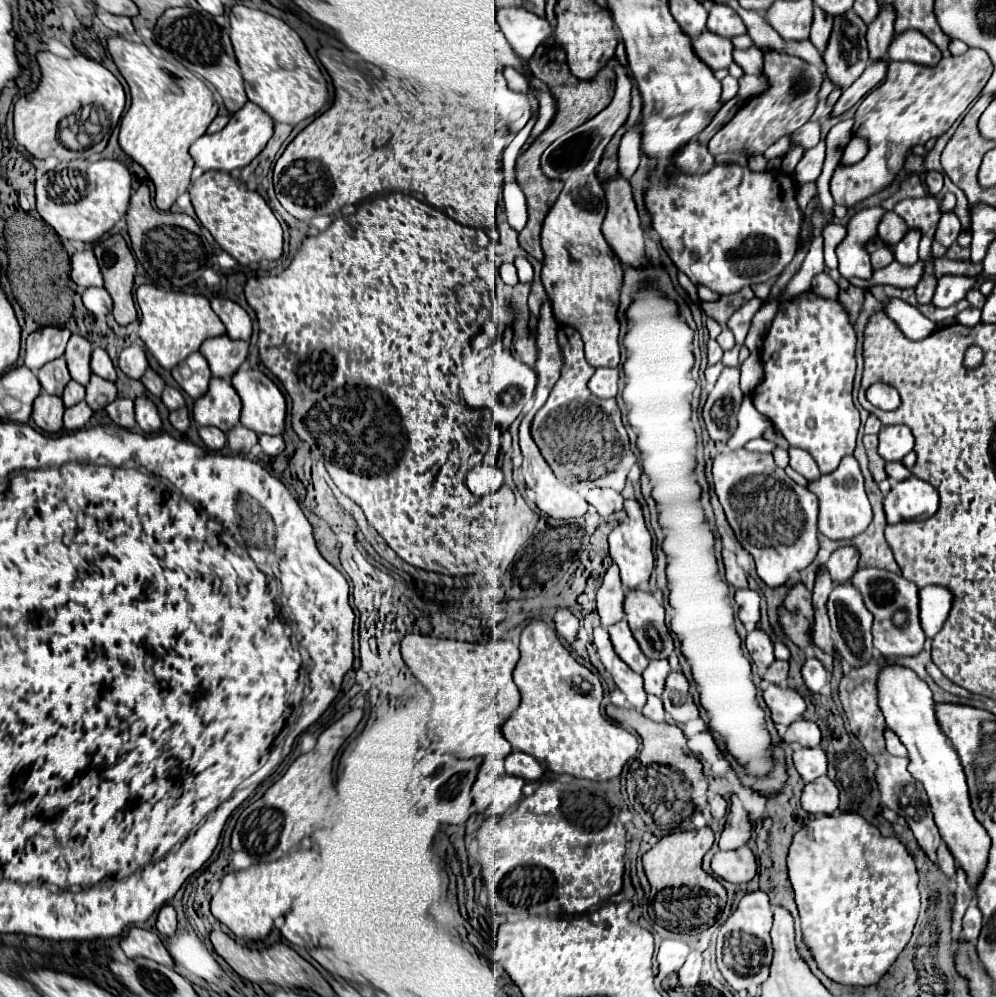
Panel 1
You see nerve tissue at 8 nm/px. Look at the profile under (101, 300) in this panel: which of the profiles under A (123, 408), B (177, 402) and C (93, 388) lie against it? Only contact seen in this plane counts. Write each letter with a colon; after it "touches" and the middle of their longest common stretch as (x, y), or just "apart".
A: apart
B: apart
C: apart

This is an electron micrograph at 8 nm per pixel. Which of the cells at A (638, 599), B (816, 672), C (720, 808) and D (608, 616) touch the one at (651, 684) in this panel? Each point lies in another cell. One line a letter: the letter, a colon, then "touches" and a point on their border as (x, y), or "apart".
A: touches (657, 659)
B: apart
C: apart
D: apart

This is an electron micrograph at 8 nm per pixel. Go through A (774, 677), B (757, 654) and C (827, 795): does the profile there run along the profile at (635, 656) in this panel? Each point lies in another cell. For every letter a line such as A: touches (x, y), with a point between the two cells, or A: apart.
A: apart
B: apart
C: apart

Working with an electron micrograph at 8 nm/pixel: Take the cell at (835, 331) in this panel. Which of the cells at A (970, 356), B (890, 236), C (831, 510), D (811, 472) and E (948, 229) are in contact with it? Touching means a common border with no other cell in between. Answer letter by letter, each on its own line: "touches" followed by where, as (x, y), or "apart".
A: apart
B: apart
C: touches (837, 465)
D: touches (810, 455)
E: apart

